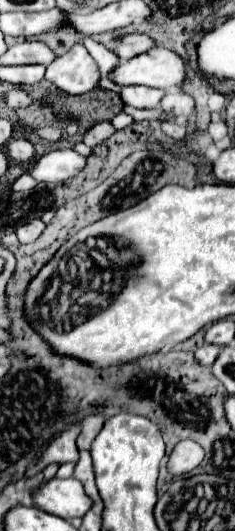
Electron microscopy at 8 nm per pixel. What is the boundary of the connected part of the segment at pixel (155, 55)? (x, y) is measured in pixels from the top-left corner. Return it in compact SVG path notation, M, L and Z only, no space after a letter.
M152 46L148 52L138 54L126 62L118 62L110 72L110 80L120 88L130 84L164 90L180 88L184 76L184 60L176 52L160 46Z

